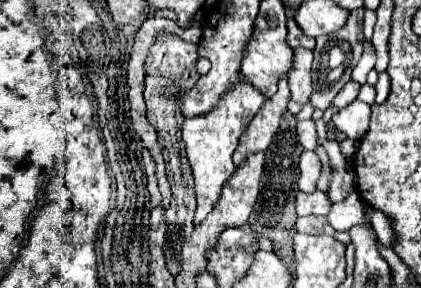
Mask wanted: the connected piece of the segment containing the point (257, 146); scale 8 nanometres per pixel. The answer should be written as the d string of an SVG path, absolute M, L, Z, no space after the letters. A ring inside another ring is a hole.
M282 77L278 81L278 91L270 99L266 99L262 109L250 121L248 129L242 133L240 143L234 151L234 165L242 163L242 159L246 159L246 155L250 151L266 151L268 149L272 137L278 131L278 123L280 123L282 113L286 111L288 101L290 101L288 79Z

